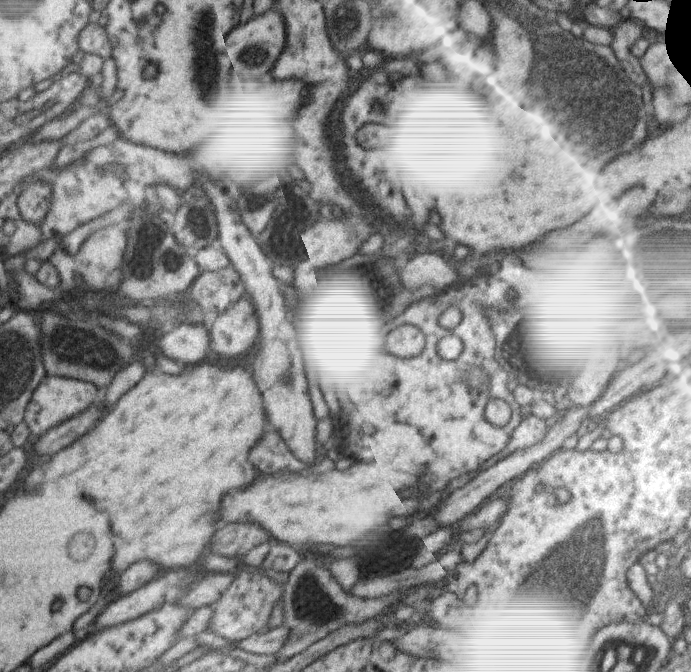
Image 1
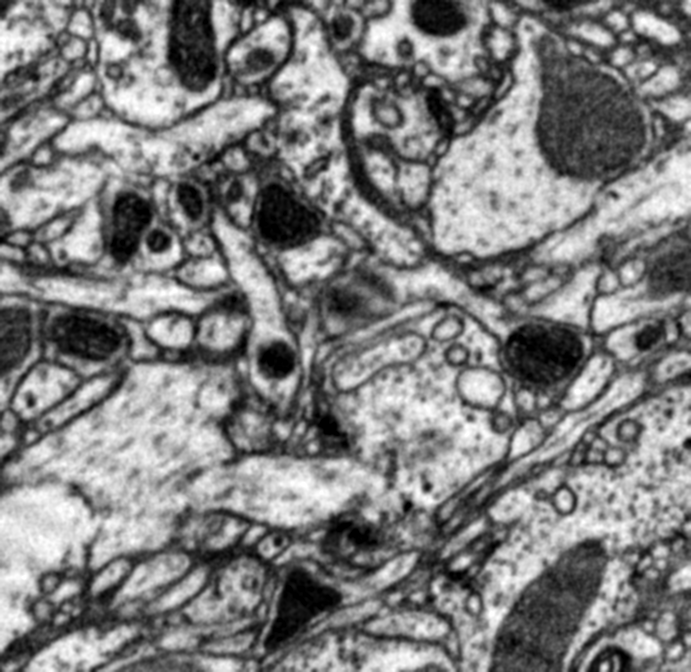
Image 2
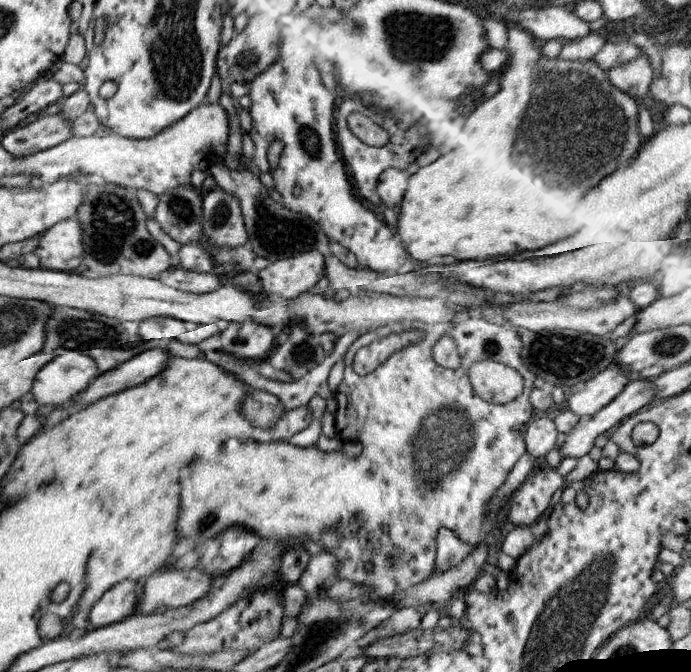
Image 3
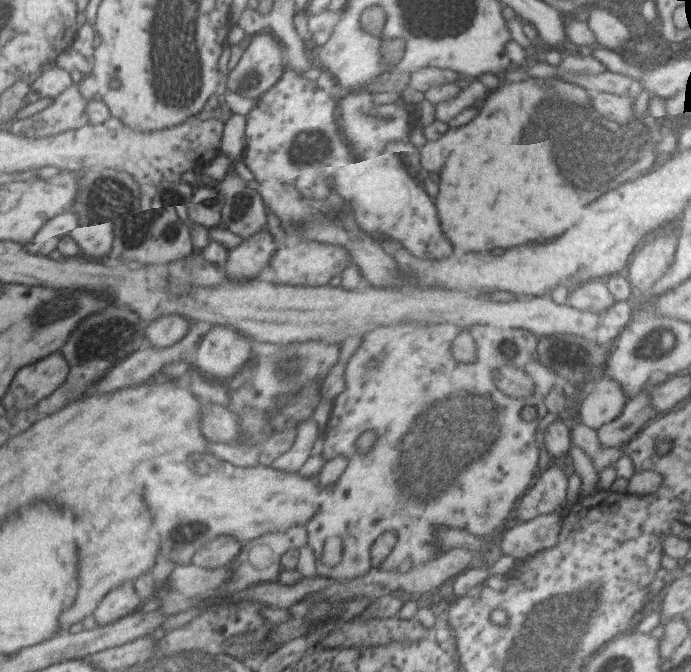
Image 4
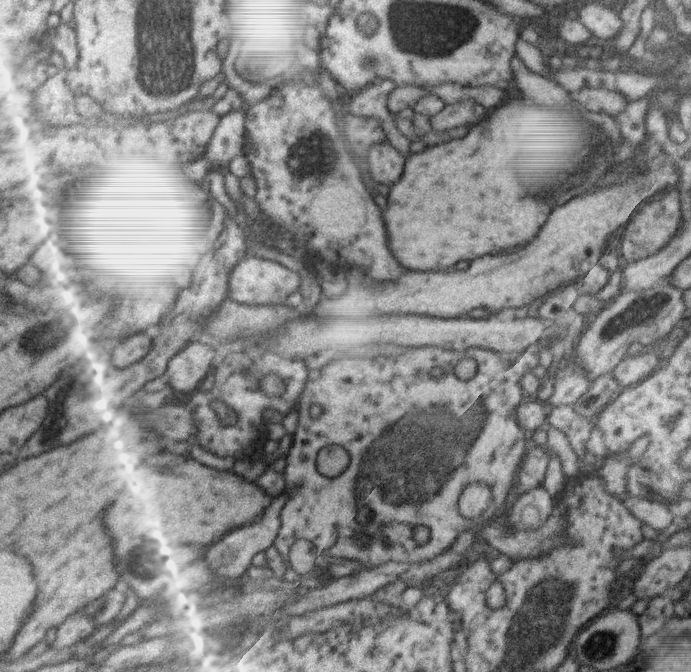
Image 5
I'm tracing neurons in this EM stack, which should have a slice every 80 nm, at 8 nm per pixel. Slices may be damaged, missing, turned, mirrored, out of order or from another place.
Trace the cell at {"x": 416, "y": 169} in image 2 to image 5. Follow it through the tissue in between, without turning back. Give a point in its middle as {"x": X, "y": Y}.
{"x": 384, "y": 165}

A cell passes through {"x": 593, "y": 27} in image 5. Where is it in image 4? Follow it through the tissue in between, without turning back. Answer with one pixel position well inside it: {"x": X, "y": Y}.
{"x": 609, "y": 32}

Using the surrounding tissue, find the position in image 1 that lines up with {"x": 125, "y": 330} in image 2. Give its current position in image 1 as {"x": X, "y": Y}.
{"x": 135, "y": 349}

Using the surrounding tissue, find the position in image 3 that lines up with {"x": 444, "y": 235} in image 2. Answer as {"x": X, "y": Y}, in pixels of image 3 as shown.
{"x": 423, "y": 238}

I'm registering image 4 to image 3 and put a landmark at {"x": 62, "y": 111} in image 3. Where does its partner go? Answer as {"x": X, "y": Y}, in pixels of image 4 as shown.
{"x": 72, "y": 98}

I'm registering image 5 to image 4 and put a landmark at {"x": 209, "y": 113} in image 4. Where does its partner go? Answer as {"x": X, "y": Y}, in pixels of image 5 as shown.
{"x": 209, "y": 99}

